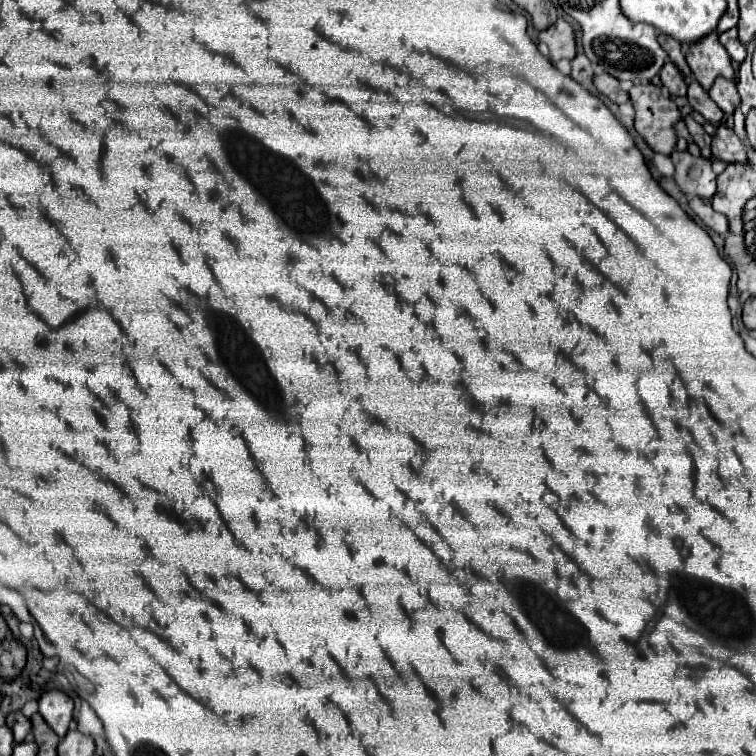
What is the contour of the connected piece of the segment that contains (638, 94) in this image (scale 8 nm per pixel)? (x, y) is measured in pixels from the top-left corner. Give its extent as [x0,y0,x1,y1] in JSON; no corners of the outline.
[631,83,681,155]

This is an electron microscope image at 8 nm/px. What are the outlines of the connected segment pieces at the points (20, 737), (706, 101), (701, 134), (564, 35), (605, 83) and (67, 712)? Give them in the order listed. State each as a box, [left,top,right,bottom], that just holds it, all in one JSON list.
[[7,711,31,743],[687,81,723,123],[685,115,711,159],[539,19,575,61],[593,73,623,103],[39,689,73,737]]

